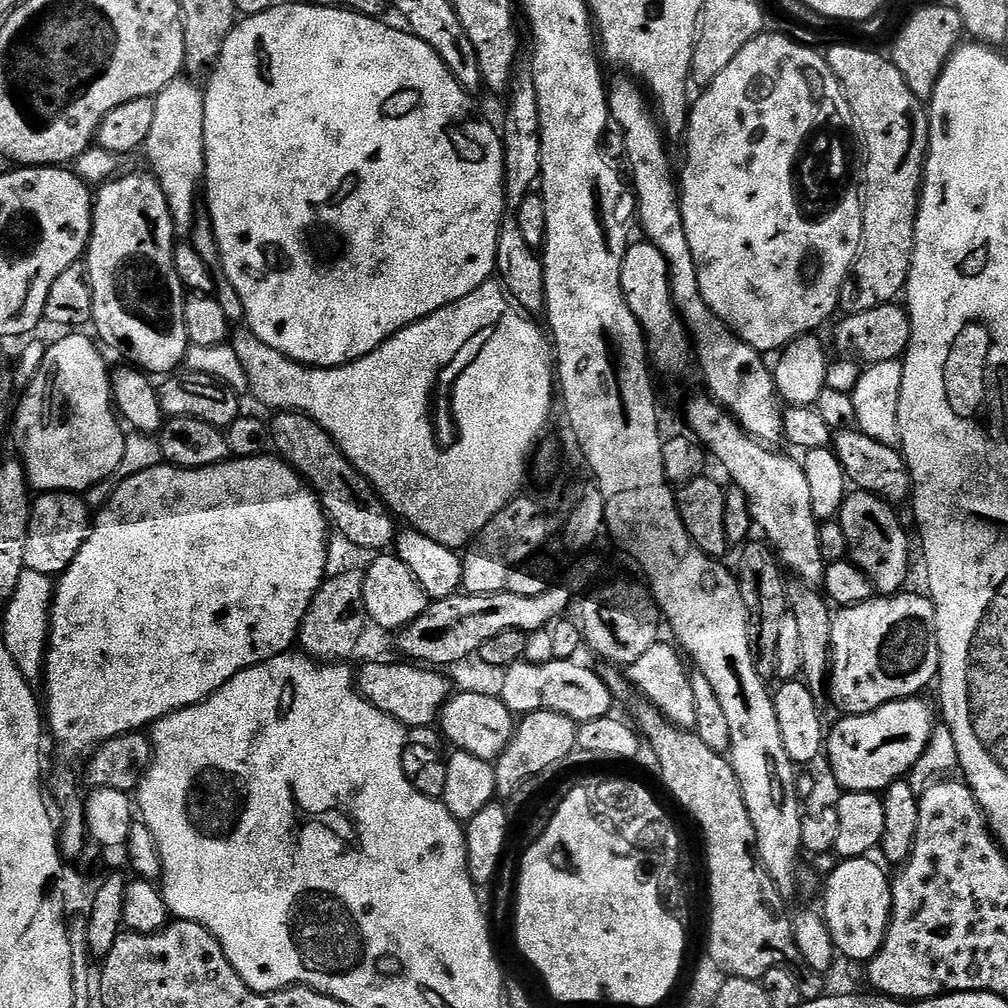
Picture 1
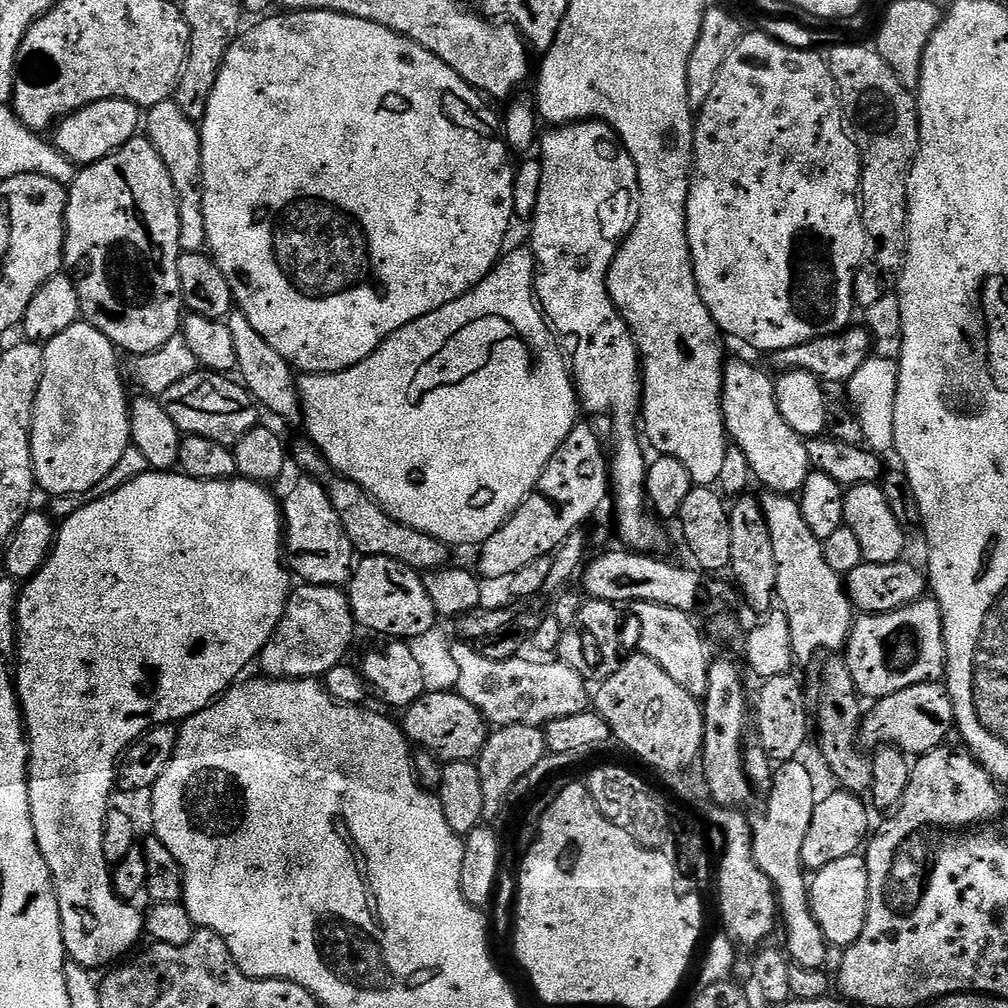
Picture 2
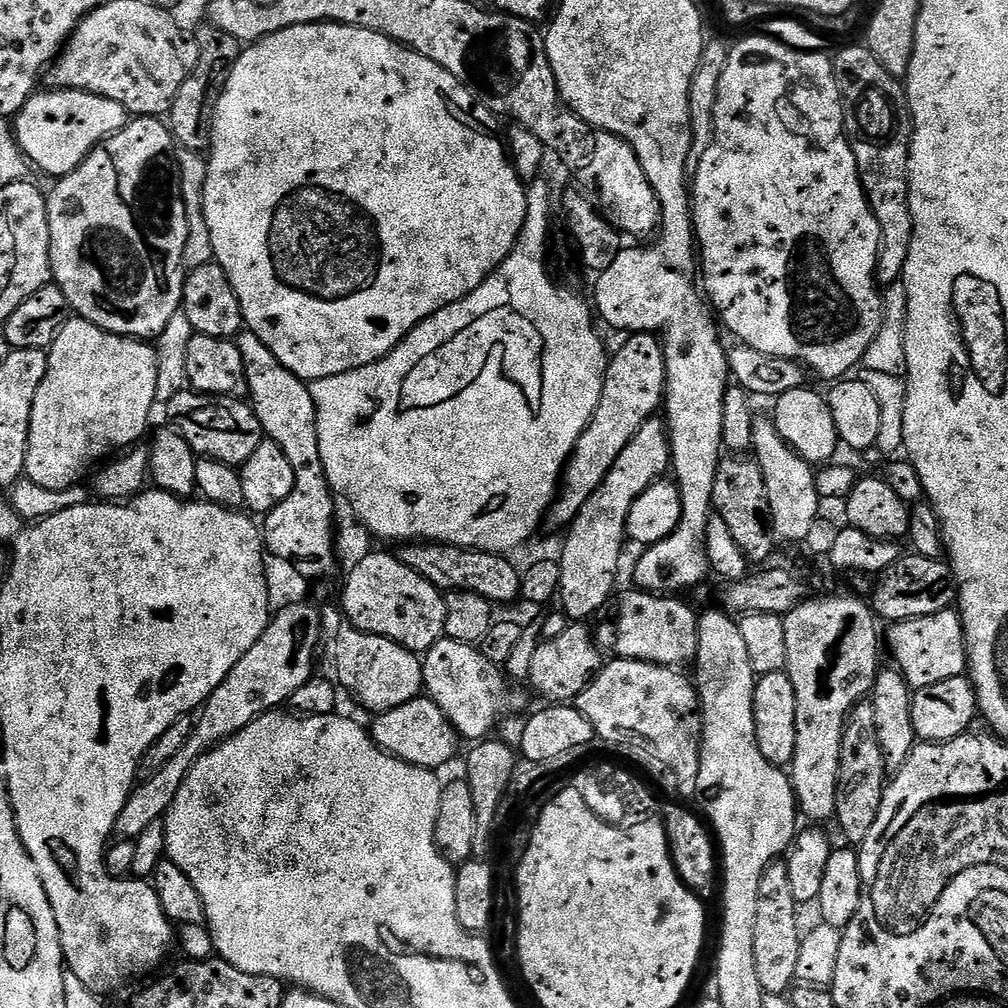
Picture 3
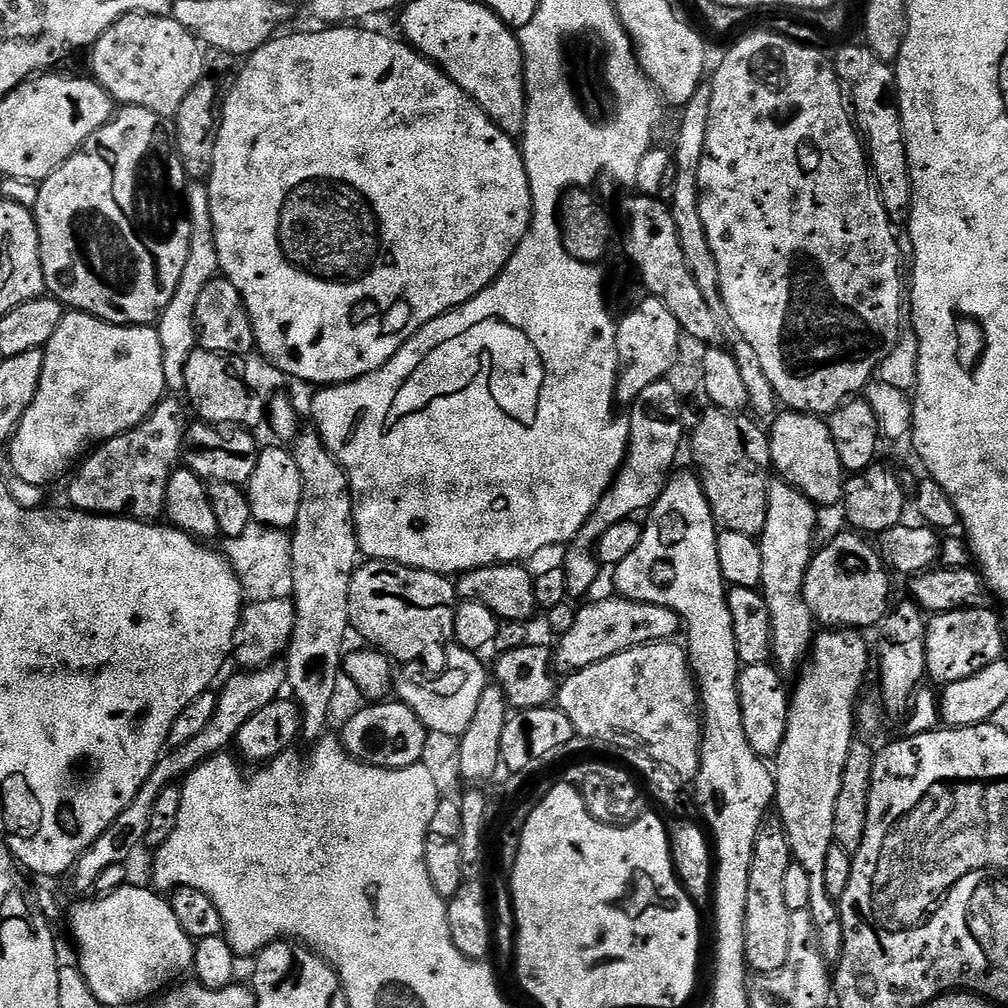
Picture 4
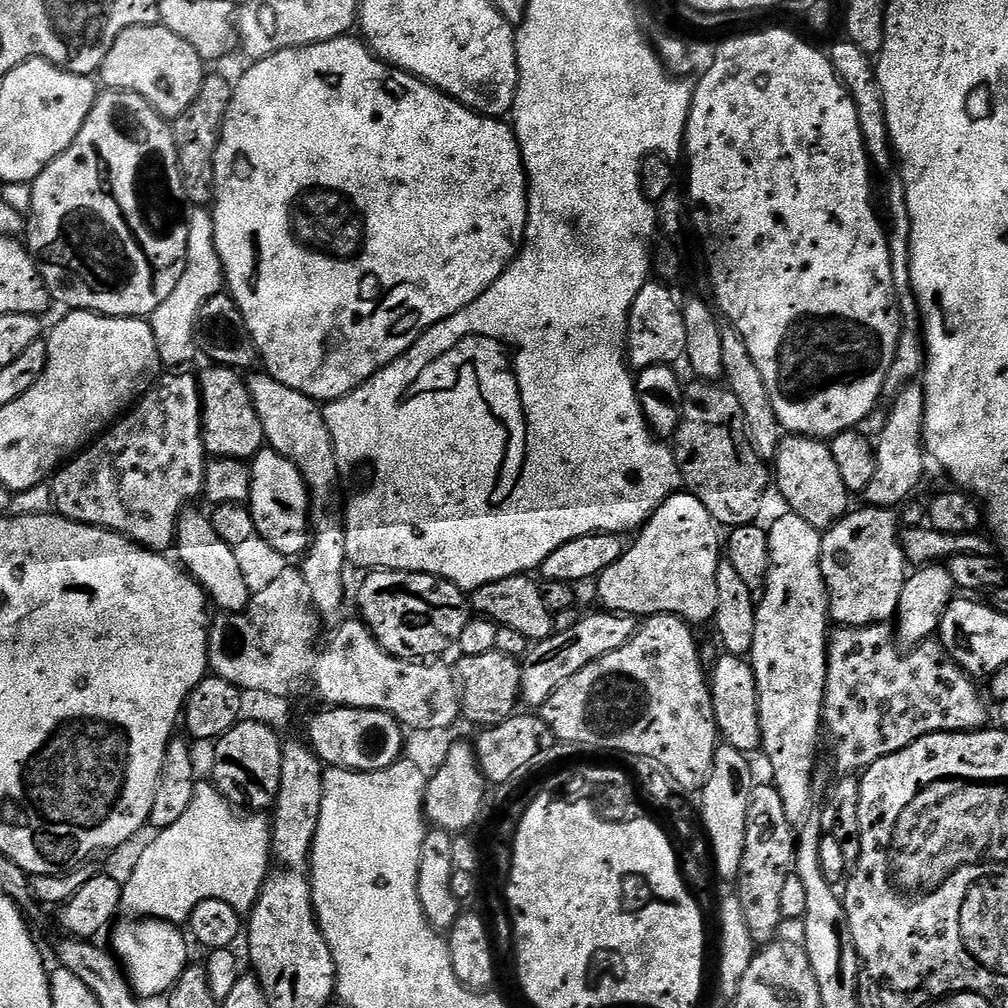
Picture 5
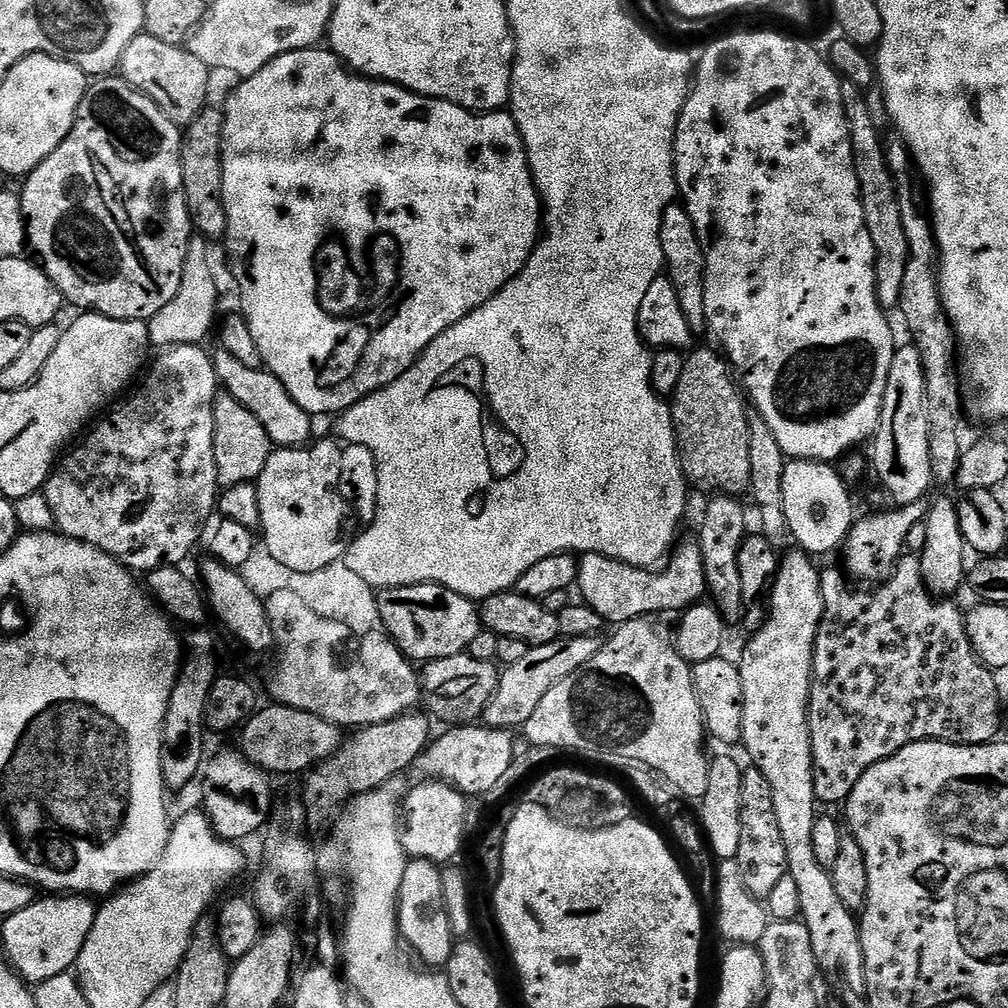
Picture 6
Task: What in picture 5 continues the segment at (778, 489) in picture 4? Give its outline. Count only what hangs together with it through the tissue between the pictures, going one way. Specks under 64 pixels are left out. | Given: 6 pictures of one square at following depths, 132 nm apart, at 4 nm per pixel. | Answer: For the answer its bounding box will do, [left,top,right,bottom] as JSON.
[750,511,830,826]

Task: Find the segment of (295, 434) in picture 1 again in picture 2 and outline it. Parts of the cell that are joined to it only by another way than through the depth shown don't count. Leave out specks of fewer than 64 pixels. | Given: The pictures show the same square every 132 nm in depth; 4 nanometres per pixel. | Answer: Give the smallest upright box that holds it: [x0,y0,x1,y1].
[290,438,449,574]

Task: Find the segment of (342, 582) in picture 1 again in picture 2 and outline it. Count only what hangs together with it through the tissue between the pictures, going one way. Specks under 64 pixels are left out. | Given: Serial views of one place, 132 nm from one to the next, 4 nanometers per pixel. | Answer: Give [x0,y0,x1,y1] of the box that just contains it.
[258,584,358,680]

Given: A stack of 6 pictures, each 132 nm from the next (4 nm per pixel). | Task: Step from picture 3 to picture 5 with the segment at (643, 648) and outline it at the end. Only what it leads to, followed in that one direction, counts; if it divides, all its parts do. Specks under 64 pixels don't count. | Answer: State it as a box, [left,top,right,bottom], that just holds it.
[520,610,638,710]

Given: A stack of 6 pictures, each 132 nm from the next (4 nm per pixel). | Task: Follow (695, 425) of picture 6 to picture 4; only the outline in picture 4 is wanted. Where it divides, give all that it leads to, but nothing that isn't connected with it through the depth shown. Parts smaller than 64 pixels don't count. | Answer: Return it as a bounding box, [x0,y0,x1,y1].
[690,410,774,537]

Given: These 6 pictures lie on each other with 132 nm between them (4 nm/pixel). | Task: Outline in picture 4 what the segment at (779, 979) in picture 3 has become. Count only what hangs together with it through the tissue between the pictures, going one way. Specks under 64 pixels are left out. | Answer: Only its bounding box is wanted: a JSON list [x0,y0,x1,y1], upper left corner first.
[746,819,794,976]

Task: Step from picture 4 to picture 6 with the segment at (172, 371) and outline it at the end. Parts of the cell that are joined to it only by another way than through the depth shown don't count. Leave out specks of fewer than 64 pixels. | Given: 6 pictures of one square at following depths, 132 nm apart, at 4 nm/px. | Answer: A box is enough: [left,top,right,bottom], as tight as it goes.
[147,234,220,350]

